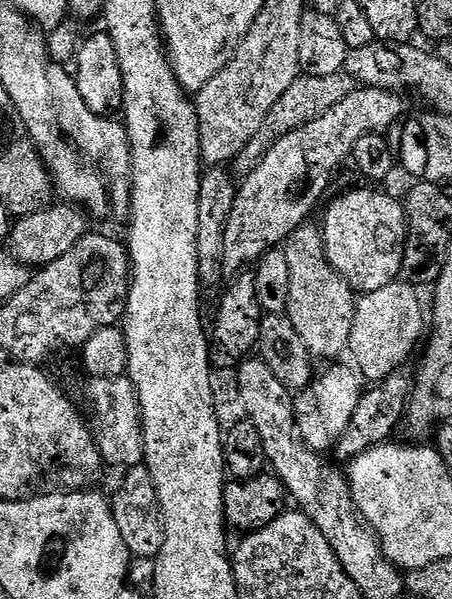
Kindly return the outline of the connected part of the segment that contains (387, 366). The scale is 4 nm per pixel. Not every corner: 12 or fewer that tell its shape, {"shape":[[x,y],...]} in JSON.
{"shape":[[409,281],[357,301],[349,355],[370,382],[399,371],[424,336]]}

